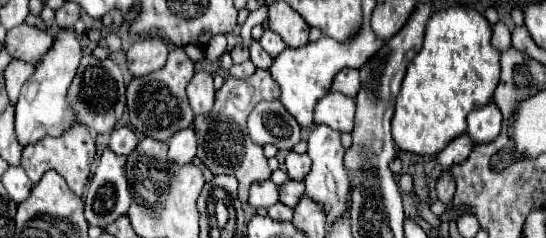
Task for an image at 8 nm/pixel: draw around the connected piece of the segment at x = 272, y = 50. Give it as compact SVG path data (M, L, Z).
M266 29L264 35L262 35L262 39L260 39L260 45L264 47L264 51L270 57L276 57L278 55L278 49L280 49L280 45L284 45L284 41L276 33L272 33L270 29Z

